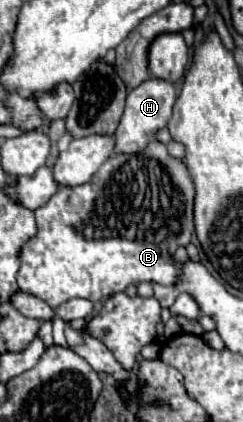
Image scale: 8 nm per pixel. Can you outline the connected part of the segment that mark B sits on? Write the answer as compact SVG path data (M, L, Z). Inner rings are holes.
M158 140L136 154L112 154L92 176L90 182L80 186L62 186L36 214L38 234L24 246L22 266L18 272L18 286L24 292L44 298L44 302L56 310L60 304L72 298L86 298L100 302L116 292L124 292L128 284L142 280L174 284L176 264L172 254L178 246L188 246L194 232L194 182L184 166L176 158L168 158L166 146Z

